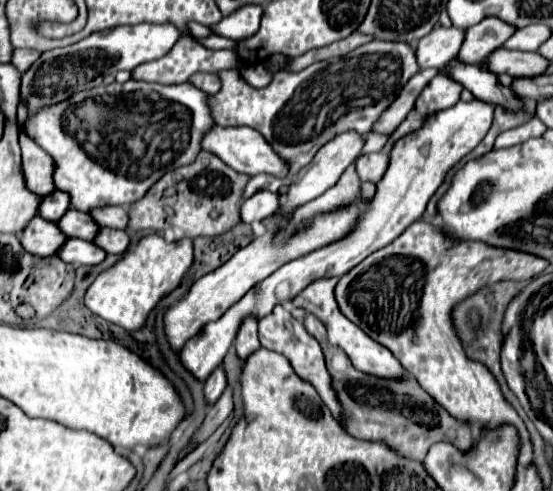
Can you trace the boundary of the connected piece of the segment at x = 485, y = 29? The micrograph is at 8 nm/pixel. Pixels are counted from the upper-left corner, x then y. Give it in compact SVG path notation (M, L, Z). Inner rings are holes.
M488 17L484 21L472 25L466 31L466 37L464 37L464 43L460 47L456 61L464 63L464 65L480 63L488 53L498 49L514 31L516 29L512 29L510 25L504 25L504 21L500 21L496 17Z

